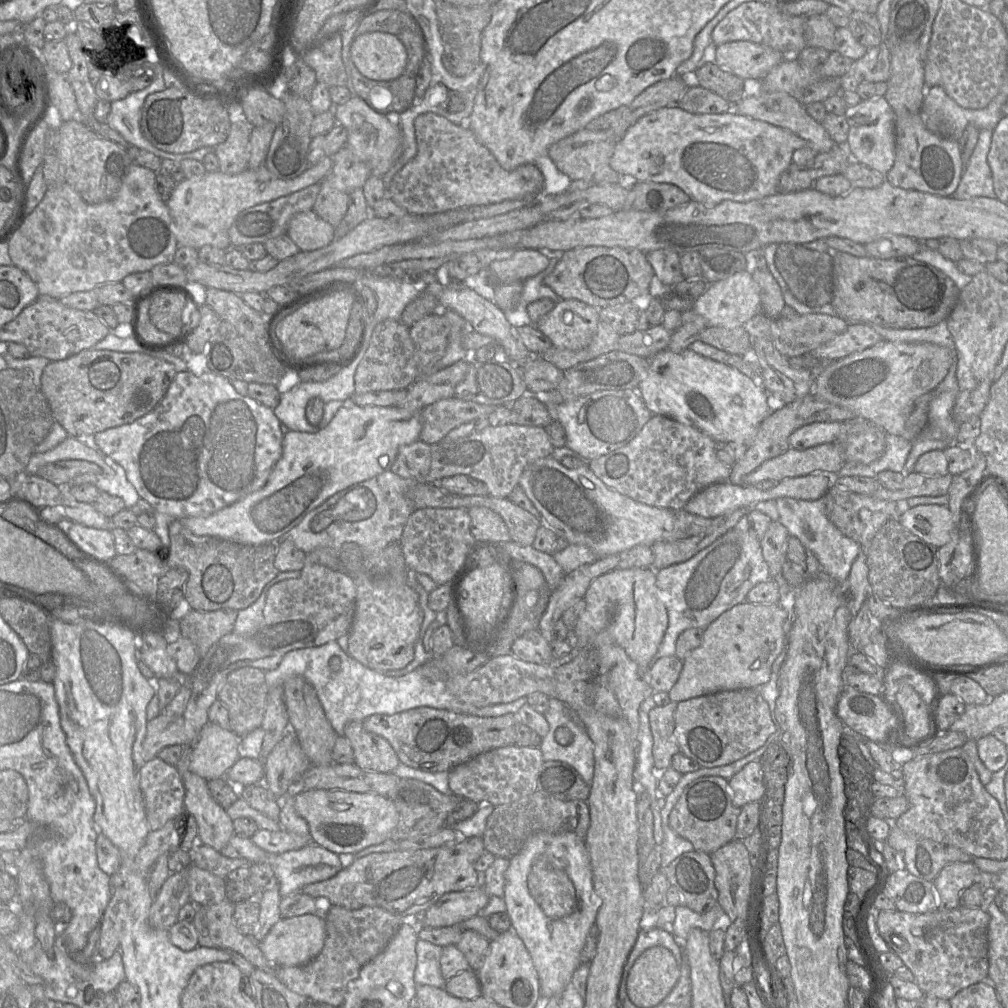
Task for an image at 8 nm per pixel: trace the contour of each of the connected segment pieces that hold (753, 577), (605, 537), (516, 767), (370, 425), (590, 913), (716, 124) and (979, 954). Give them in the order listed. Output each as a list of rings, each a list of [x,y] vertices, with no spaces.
[[[745,517],[689,560],[656,571],[656,592],[667,609],[668,626],[648,670],[658,659],[675,655],[676,641],[684,630],[705,629],[723,612],[746,601],[747,593],[755,585],[769,579],[760,541],[749,534]]]
[[[551,456],[538,459],[523,471],[519,486],[544,518],[544,524],[558,537],[565,537],[570,544],[590,548],[598,558],[620,554],[637,545],[652,546],[659,541],[676,541],[687,538],[686,532],[679,531],[675,511],[637,502],[632,498],[607,487],[590,469],[588,464],[569,469]]]
[[[513,744],[492,749],[452,768],[449,771],[449,788],[452,794],[482,805],[497,807],[510,804],[537,791],[543,763],[540,748],[519,747]]]
[[[345,400],[344,406],[338,410],[329,424],[318,432],[289,431],[284,435],[282,455],[263,488],[209,516],[188,517],[180,521],[197,536],[213,536],[244,545],[278,542],[310,511],[319,507],[334,494],[391,470],[399,449],[419,440],[421,429],[421,415],[418,410],[359,406],[350,400]]]
[[[537,832],[530,836],[512,858],[505,875],[504,899],[512,930],[522,939],[538,974],[541,997],[560,994],[570,984],[581,964],[581,951],[586,936],[595,924],[601,899],[594,890],[592,867],[585,840],[571,832],[553,834]]]
[[[670,105],[645,114],[623,133],[615,146],[614,153],[610,160],[610,166],[620,176],[632,176],[637,181],[676,185],[692,200],[697,201],[707,207],[713,207],[726,200],[735,202],[749,202],[777,194],[780,176],[790,167],[793,152],[806,146],[808,146],[808,143],[804,139],[787,129],[761,120],[753,119],[739,113],[726,112],[720,114],[692,114],[683,110],[678,105]]]
[[[957,907],[950,910],[934,910],[924,914],[907,912],[876,912],[877,931],[890,951],[897,955],[914,976],[914,982],[926,996],[950,1000],[960,990],[988,979],[988,927],[990,915],[984,907]]]

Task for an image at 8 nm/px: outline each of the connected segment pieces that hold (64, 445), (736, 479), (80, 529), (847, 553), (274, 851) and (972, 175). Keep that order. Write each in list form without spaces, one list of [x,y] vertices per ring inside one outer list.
[[[67,437],[55,448],[44,452],[34,453],[26,467],[26,473],[36,475],[38,469],[46,464],[61,460],[82,460],[98,465],[104,473],[114,475],[113,469],[105,462],[103,455],[79,442],[75,437]]]
[[[809,393],[783,407],[772,411],[759,426],[752,443],[747,447],[743,458],[731,467],[728,482],[743,485],[746,475],[757,469],[765,461],[784,453],[789,448],[788,438],[799,427],[814,422],[844,422],[855,419],[856,416],[849,409],[822,400],[815,393]]]
[[[73,523],[64,532],[75,545],[96,557],[111,560],[117,555],[111,529]]]
[[[825,496],[817,500],[801,500],[782,497],[776,500],[760,501],[753,509],[766,514],[772,521],[779,521],[790,536],[797,537],[806,550],[810,550],[818,559],[821,574],[825,574],[837,583],[844,583],[849,575],[852,563],[861,552],[861,546],[845,536],[827,517]]]
[[[259,829],[251,840],[262,850],[271,855],[278,855],[287,851],[300,849],[312,843],[311,836],[300,836],[290,833],[284,829],[279,831],[269,831]]]
[[[980,130],[977,144],[964,169],[960,183],[952,194],[955,199],[988,197],[995,199],[992,172],[987,155],[992,141],[992,130]]]

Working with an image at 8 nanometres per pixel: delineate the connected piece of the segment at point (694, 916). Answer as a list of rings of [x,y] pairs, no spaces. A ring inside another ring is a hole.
[[[719,904],[706,913],[697,913],[685,905],[680,905],[675,907],[675,919],[668,929],[677,941],[684,941],[693,928],[709,932],[716,922],[720,922],[720,917],[724,913]]]

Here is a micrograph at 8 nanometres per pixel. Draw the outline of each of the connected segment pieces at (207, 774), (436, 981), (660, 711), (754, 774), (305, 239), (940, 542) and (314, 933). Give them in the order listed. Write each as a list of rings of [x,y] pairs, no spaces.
[[[208,722],[193,744],[190,770],[205,780],[226,776],[240,758],[241,736],[229,729]]]
[[[419,939],[417,941],[417,966],[414,974],[417,986],[429,985],[445,988],[447,981],[443,978],[440,969],[443,949],[443,947],[426,940]]]
[[[671,701],[665,706],[656,706],[649,712],[654,764],[658,773],[671,767],[672,757],[680,751],[674,735],[677,705],[678,702]]]
[[[759,761],[745,765],[737,774],[728,780],[732,794],[732,803],[742,808],[751,802],[760,802],[765,794],[763,768]]]
[[[313,210],[294,215],[286,233],[301,251],[314,251],[335,239],[334,227]]]
[[[928,504],[909,508],[899,523],[925,542],[940,548],[953,537],[955,520],[948,506]]]
[[[304,914],[281,918],[258,943],[269,963],[275,967],[301,966],[316,958],[323,950],[326,939],[326,919],[320,914]]]

